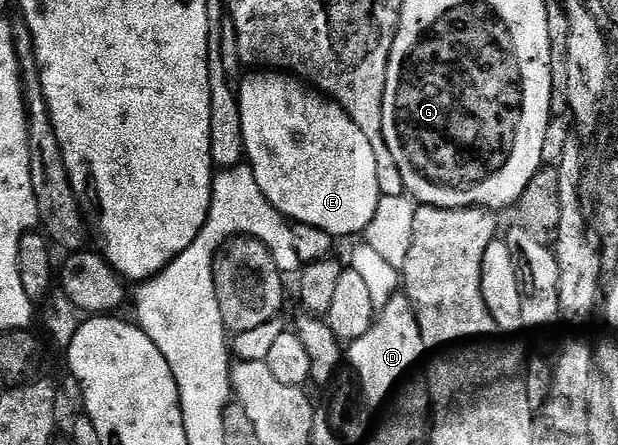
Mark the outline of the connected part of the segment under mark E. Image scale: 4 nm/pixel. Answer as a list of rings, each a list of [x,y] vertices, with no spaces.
[[[254,70],[243,75],[237,93],[244,126],[245,159],[256,174],[260,190],[264,190],[264,198],[294,224],[316,226],[335,238],[365,233],[383,195],[372,146],[350,115],[329,96],[281,70]]]

